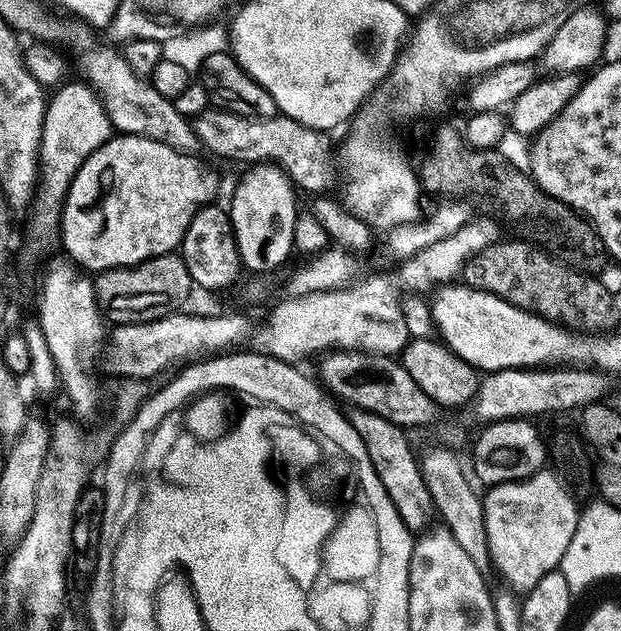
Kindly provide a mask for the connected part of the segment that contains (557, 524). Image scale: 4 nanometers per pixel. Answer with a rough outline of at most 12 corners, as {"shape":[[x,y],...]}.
{"shape":[[553,471],[485,493],[490,563],[515,593],[555,571],[579,505]]}

